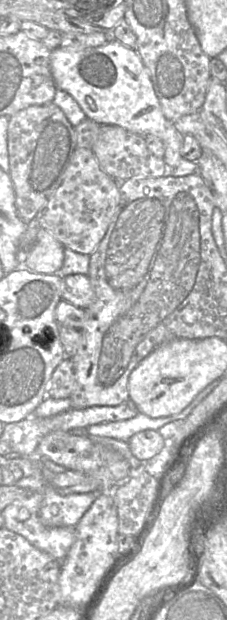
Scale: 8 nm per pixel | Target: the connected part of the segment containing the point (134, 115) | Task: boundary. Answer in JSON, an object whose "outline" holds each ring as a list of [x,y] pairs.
{"outline":[[[115,39],[102,46],[85,49],[62,48],[59,46],[52,50],[50,70],[57,89],[71,95],[86,118],[100,125],[119,126],[139,135],[154,135],[160,138],[165,146],[163,160],[167,168],[174,168],[181,160],[184,160],[180,154],[183,135],[174,128],[172,122],[164,117],[149,71],[135,49],[125,46]]]}

